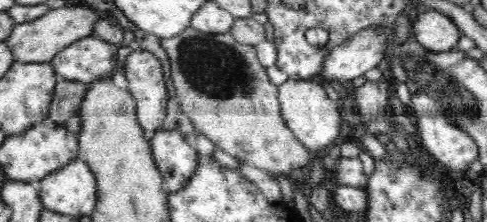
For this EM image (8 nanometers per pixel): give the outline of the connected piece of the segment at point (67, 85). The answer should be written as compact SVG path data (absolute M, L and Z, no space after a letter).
M58 79L48 109L47 120L57 126L63 126L69 117L76 115L88 91L88 84L88 81L81 83Z

